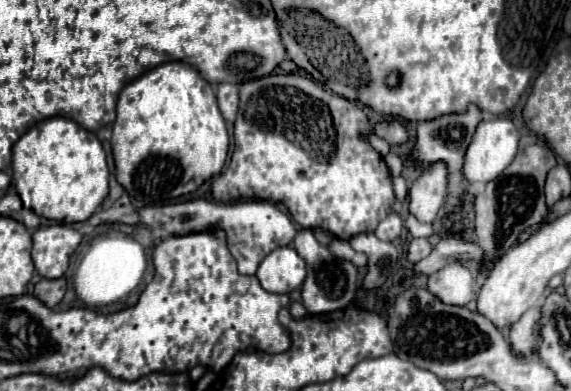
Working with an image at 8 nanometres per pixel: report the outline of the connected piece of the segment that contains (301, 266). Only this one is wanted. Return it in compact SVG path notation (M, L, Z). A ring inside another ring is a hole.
M278 247L264 257L256 277L268 293L290 293L306 279L306 261L292 247Z

